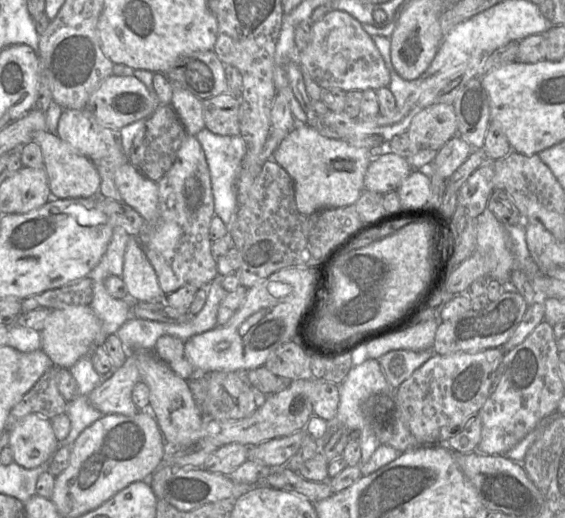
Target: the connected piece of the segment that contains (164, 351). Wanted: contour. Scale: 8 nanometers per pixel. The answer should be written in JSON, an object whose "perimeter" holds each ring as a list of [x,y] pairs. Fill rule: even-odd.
{"perimeter":[[[171,336],[159,337],[153,349],[155,356],[166,363],[177,375],[185,380],[198,377],[198,372],[184,354],[184,341]]]}

